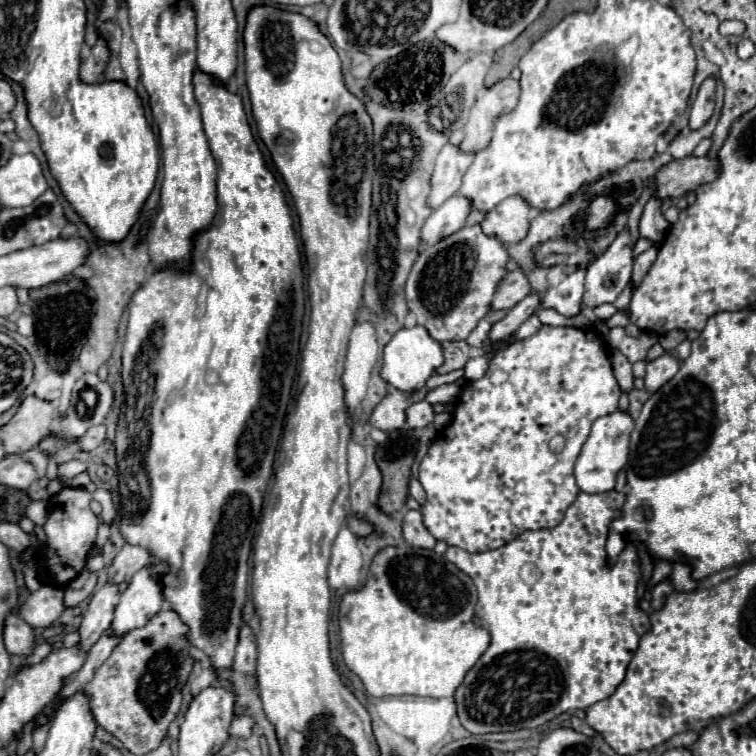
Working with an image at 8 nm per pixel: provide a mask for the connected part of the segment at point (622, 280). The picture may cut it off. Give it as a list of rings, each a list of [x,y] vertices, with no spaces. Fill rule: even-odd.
[[[623,230],[605,250],[605,254],[587,266],[581,310],[593,310],[605,302],[615,302],[615,298],[631,282],[631,268],[631,238],[629,232]]]

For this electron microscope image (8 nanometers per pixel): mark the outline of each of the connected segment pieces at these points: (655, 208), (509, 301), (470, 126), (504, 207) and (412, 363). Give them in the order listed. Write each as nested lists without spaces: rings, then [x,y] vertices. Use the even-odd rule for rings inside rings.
[[[649,200],[645,204],[641,222],[639,222],[639,234],[647,240],[663,240],[663,236],[669,230],[669,222],[661,214],[661,200]]]
[[[515,268],[511,272],[505,272],[505,276],[499,282],[499,288],[489,304],[489,312],[493,310],[509,310],[513,308],[519,300],[523,300],[523,296],[527,296],[531,292],[531,286],[527,282],[527,276]]]
[[[505,78],[495,86],[483,90],[477,102],[471,108],[469,120],[465,124],[465,138],[459,144],[461,152],[479,152],[489,146],[493,136],[495,120],[501,114],[507,114],[515,108],[519,98],[519,82],[513,78]]]
[[[511,196],[485,214],[481,220],[481,230],[487,236],[499,238],[503,244],[515,244],[527,234],[531,222],[529,216],[529,204],[519,196]]]
[[[423,326],[415,328],[403,328],[393,334],[389,344],[383,350],[383,368],[381,376],[385,382],[389,382],[393,388],[403,392],[413,392],[425,386],[427,378],[443,364],[443,350],[437,340],[429,336],[429,332]]]

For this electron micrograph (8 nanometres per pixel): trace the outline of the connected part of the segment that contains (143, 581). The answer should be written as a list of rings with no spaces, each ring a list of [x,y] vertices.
[[[151,562],[131,578],[129,588],[121,594],[113,622],[109,626],[109,632],[115,638],[123,638],[133,628],[147,624],[147,620],[161,610],[165,600],[159,596],[159,576],[163,576],[163,572],[163,564]]]

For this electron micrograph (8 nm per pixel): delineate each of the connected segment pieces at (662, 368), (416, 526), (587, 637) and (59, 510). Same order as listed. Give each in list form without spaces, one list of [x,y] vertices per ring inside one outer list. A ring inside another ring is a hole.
[[[669,352],[663,354],[661,358],[649,362],[647,374],[645,374],[645,390],[657,392],[663,384],[667,384],[667,380],[671,380],[675,376],[677,370],[679,370],[679,362]]]
[[[409,510],[403,516],[403,538],[405,538],[407,544],[411,544],[415,548],[433,548],[435,542],[437,542],[431,536],[431,532],[427,532],[417,510]]]
[[[617,490],[603,494],[579,492],[555,528],[527,530],[509,544],[481,554],[448,547],[444,558],[465,572],[479,590],[479,604],[475,608],[479,616],[475,616],[475,624],[491,634],[489,648],[467,672],[453,696],[465,730],[485,734],[537,728],[567,710],[585,710],[605,700],[623,682],[641,636],[651,630],[649,616],[641,608],[637,610],[637,582],[641,576],[637,548],[629,544],[619,554],[617,564],[605,568],[603,544],[607,540],[607,524],[619,516],[623,500],[625,494]]]
[[[65,486],[61,492],[53,494],[49,498],[49,516],[47,516],[47,522],[43,524],[47,542],[41,548],[41,558],[43,558],[43,572],[39,574],[41,580],[53,584],[55,588],[67,588],[71,584],[71,580],[75,576],[79,576],[79,572],[85,568],[87,554],[95,546],[95,534],[97,534],[99,522],[103,520],[103,522],[111,524],[115,514],[117,514],[117,510],[113,506],[111,494],[107,490],[101,490],[101,488],[91,494],[85,488]],[[93,500],[97,500],[103,508],[101,518],[97,518],[91,512],[91,502]]]

